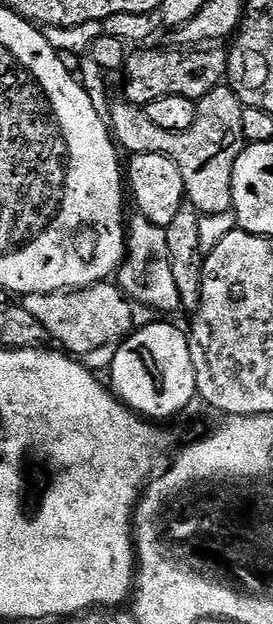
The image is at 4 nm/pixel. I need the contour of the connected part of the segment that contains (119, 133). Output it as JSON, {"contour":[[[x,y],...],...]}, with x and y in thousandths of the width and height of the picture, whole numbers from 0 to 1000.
{"contour":[[[828,133],[799,136],[780,146],[766,146],[766,152],[751,152],[733,159],[722,165],[722,191],[707,197],[707,204],[692,204],[692,210],[674,213],[604,210],[604,204],[575,204],[575,197],[560,197],[560,191],[546,191],[538,179],[513,170],[476,165],[447,167],[410,178],[407,188],[399,181],[399,205],[418,224],[454,240],[465,237],[469,247],[491,248],[513,242],[535,242],[586,245],[619,255],[634,255],[634,261],[648,261],[648,268],[663,268],[663,287],[678,287],[681,321],[733,345],[788,346],[850,340],[846,295],[853,293],[853,268],[897,237],[890,216],[890,176],[897,170],[875,160],[875,154],[846,144],[842,136]]]}

